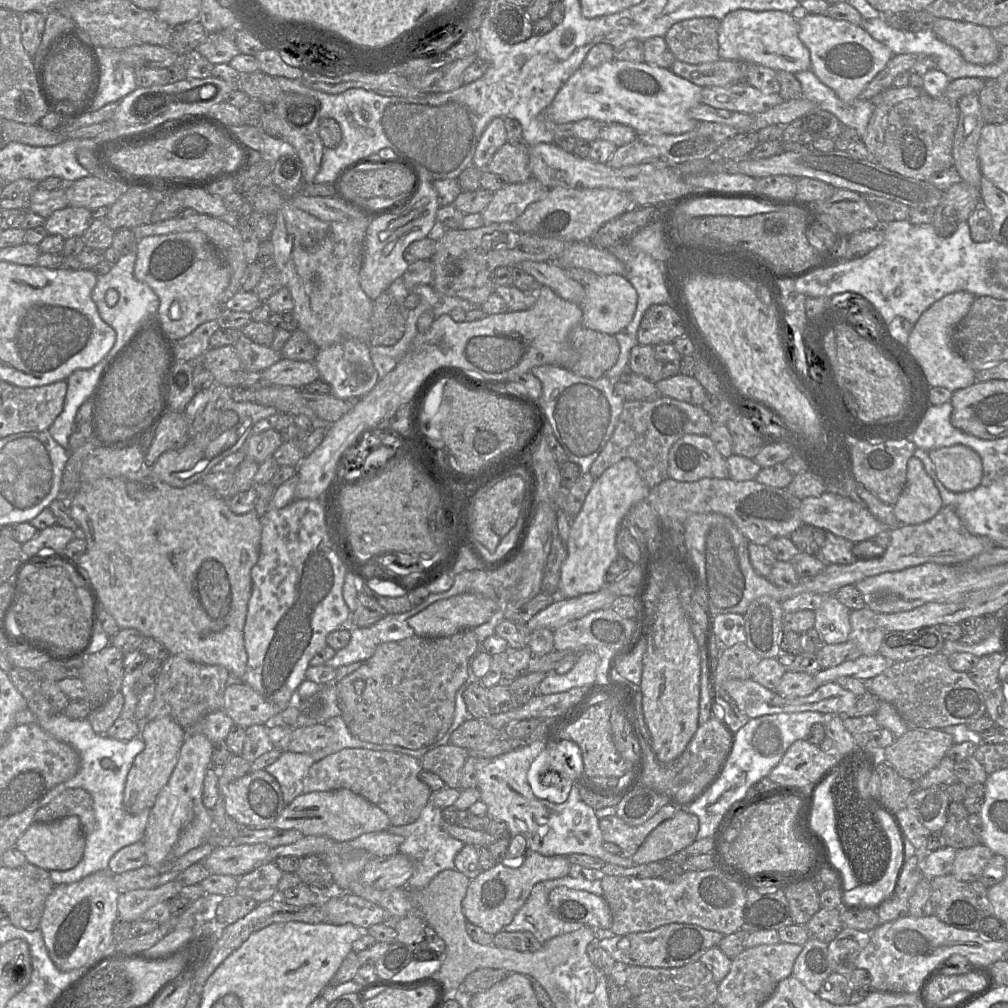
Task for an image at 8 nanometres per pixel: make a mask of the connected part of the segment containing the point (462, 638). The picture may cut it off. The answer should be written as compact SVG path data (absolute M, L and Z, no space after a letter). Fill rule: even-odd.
M464 629L440 638L412 637L380 644L372 657L351 674L335 683L341 717L350 733L374 744L390 744L412 750L441 739L451 726L458 689L467 680L468 658L477 648L474 629Z

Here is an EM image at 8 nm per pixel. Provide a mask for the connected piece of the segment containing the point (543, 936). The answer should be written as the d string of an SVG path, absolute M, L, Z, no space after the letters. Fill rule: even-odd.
M569 875L563 878L540 882L533 887L525 904L516 913L511 923L505 926L503 930L506 932L529 931L538 941L545 943L554 937L588 927L582 923L565 922L555 914L549 903L549 895L553 889L560 886L565 886L570 889L583 890L598 896L603 896L603 889L600 880L589 881L573 878Z

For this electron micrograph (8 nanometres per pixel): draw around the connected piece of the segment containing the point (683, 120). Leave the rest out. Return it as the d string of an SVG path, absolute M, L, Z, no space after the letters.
M613 60L596 67L580 67L562 85L544 116L555 124L575 123L590 118L603 123L621 123L638 133L679 135L691 131L698 122L690 117L690 110L701 104L702 87L662 68L646 62Z

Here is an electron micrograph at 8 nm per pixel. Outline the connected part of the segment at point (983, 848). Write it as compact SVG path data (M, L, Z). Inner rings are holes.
M982 842L969 848L957 849L951 874L960 881L972 883L980 878L993 856L991 849Z

